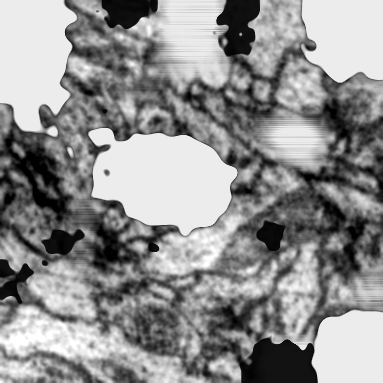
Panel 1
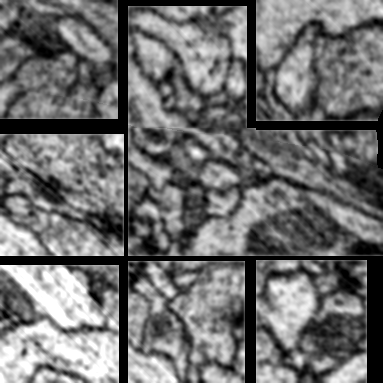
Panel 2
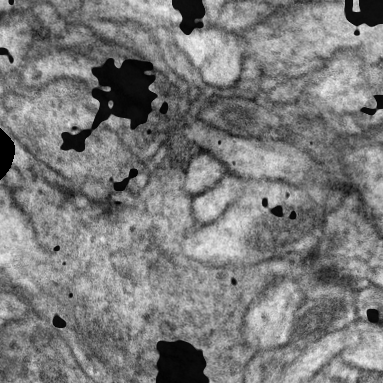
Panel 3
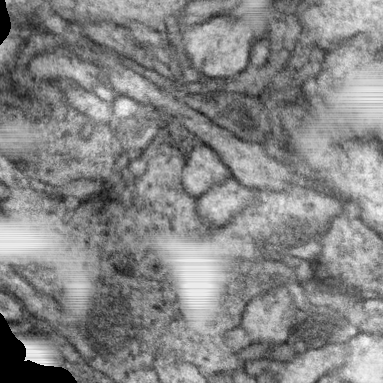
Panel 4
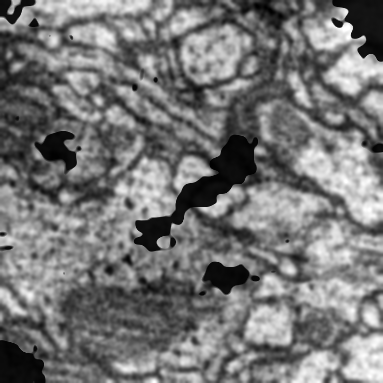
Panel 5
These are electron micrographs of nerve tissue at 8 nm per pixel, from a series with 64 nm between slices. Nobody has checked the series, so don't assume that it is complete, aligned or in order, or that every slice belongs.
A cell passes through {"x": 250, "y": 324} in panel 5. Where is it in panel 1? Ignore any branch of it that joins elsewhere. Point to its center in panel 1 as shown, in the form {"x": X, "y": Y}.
{"x": 300, "y": 291}

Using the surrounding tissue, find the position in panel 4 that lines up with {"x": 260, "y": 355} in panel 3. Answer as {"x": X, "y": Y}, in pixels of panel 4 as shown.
{"x": 260, "y": 343}

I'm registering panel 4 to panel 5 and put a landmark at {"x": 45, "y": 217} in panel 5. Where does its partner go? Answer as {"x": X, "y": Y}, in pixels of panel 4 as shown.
{"x": 55, "y": 214}

